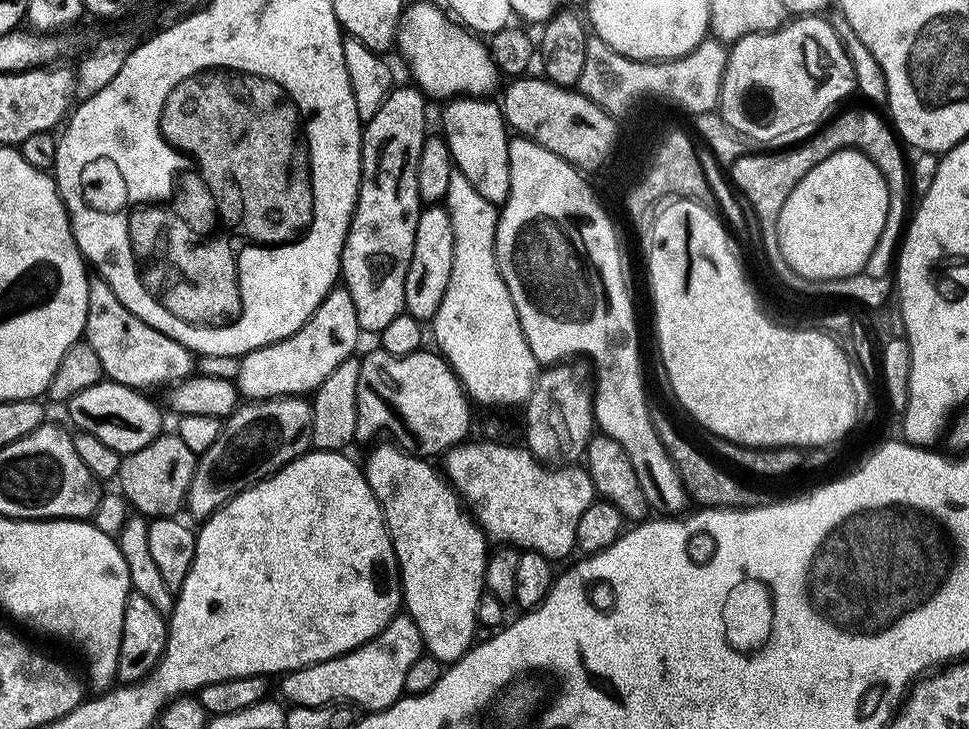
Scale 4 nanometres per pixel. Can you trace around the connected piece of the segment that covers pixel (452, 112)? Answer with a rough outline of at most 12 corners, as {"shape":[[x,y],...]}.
{"shape":[[492,98],[445,103],[442,135],[486,202],[512,193],[510,129]]}

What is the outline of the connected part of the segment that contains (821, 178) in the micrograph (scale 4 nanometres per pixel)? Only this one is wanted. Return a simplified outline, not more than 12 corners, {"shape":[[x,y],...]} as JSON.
{"shape":[[839,152],[790,194],[782,254],[812,280],[868,267],[894,208],[882,170]]}

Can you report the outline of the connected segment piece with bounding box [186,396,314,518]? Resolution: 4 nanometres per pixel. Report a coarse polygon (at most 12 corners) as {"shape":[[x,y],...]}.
{"shape":[[241,407],[199,457],[187,511],[207,518],[313,447],[314,410]]}

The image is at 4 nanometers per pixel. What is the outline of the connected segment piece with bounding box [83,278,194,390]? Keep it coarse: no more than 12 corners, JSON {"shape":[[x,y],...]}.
{"shape":[[88,281],[83,339],[105,377],[127,388],[175,386],[193,353]]}

